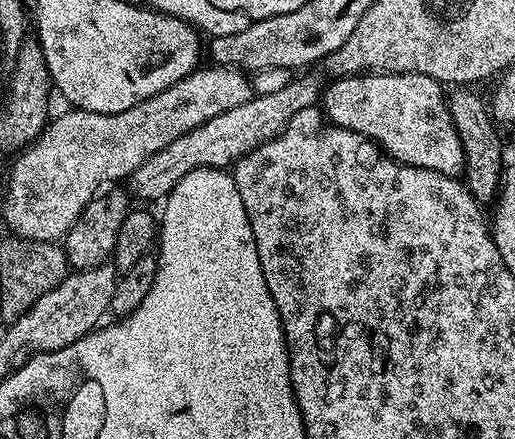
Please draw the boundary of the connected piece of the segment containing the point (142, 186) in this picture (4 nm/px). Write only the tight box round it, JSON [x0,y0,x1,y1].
[127,76,323,202]

